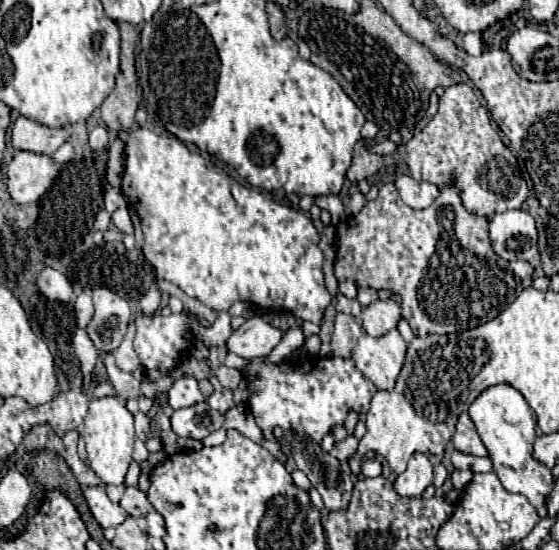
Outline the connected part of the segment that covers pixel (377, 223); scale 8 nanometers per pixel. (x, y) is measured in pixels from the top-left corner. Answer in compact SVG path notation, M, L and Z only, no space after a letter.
M386 183L374 201L368 201L364 209L348 217L338 225L338 251L334 259L334 275L342 281L354 281L358 289L386 289L400 295L402 317L410 323L414 335L450 335L456 331L466 331L492 321L500 311L504 311L526 287L532 283L534 269L524 261L504 261L500 259L488 241L488 221L484 217L472 215L464 209L456 187L440 189L438 199L432 207L414 211L402 203L396 185Z

